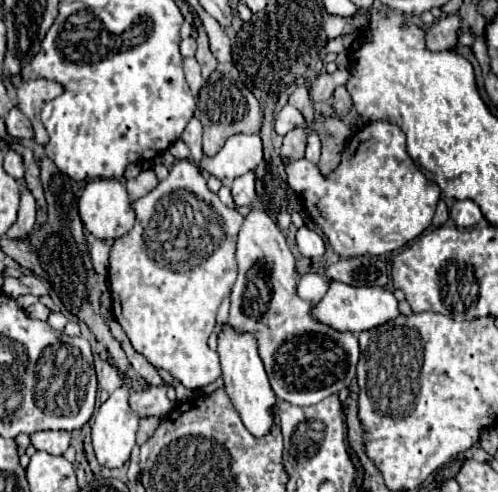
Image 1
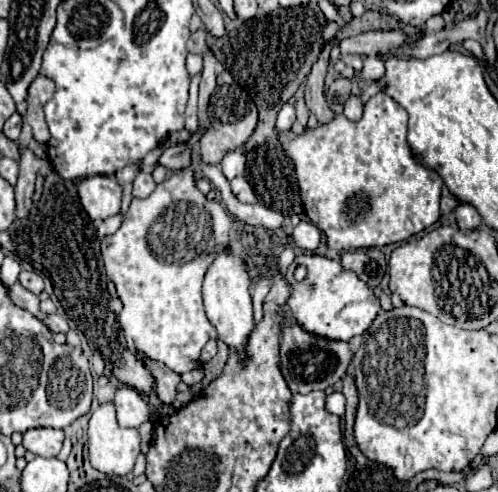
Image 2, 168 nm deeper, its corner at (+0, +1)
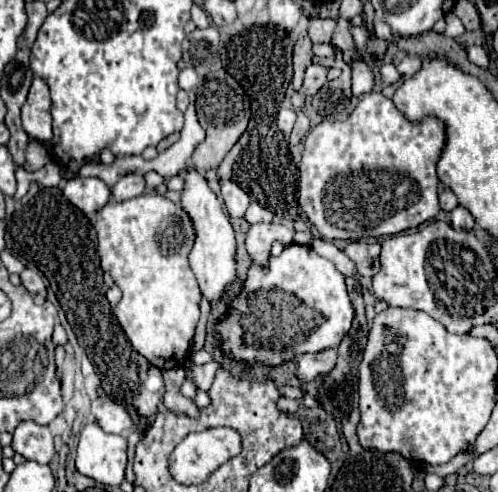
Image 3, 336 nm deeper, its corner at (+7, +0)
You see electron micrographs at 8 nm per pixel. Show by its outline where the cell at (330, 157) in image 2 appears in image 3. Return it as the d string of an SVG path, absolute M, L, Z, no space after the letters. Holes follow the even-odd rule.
M369 92L347 120L323 120L319 126L309 130L303 144L305 152L299 166L299 206L325 240L393 236L435 218L441 210L437 198L439 178L435 170L445 146L445 122L441 122L441 118L429 116L421 118L421 122L409 122L405 114L395 108L391 98L381 92Z

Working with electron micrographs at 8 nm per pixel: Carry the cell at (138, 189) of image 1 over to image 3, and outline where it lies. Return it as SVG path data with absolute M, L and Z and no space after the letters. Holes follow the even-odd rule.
M127 174L127 176L123 176L123 178L111 188L111 196L113 196L117 202L135 198L135 196L139 196L139 194L143 194L143 192L145 192L145 178L139 176L139 174Z

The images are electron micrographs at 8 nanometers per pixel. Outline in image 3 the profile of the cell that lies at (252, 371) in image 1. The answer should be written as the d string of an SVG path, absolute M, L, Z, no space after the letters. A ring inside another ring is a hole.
M189 168L181 172L181 176L185 180L185 186L181 190L181 208L189 214L189 218L193 218L195 228L195 242L189 252L191 270L199 282L201 292L207 296L209 302L213 302L221 298L227 284L231 284L235 278L235 232L215 192L207 186L203 174L199 174L195 168Z

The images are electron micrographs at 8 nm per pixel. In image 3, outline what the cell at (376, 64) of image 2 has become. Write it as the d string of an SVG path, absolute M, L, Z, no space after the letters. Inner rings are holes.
M407 56L399 66L397 70L401 70L405 76L413 76L417 70L421 70L423 66L423 60L419 56Z

